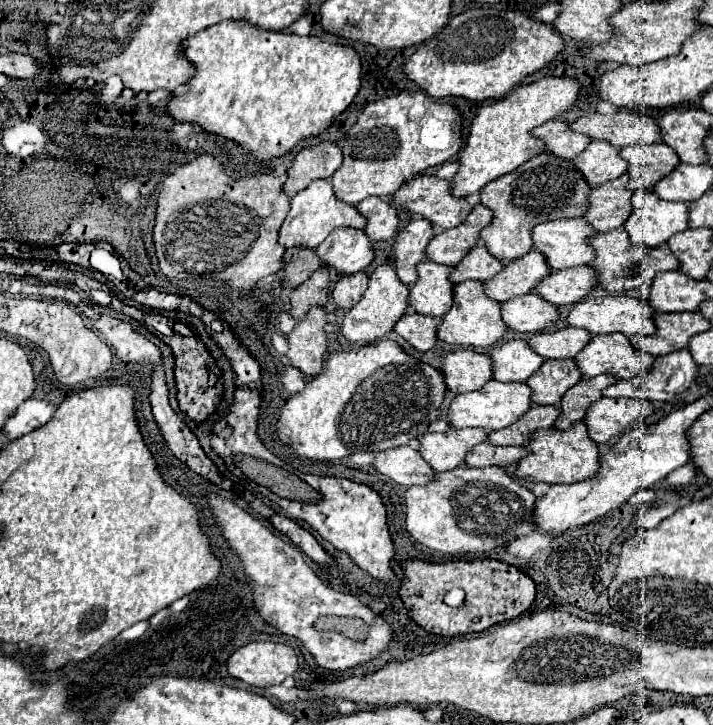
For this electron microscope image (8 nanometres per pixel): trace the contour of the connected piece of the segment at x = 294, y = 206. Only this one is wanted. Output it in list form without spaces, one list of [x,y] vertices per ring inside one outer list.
[[[317,179],[291,199],[291,211],[279,229],[279,243],[285,247],[295,247],[295,245],[317,247],[321,245],[321,241],[325,241],[325,237],[335,227],[361,227],[363,229],[365,217],[357,213],[357,207],[349,203],[341,203],[335,197],[333,185],[329,185],[329,179]]]

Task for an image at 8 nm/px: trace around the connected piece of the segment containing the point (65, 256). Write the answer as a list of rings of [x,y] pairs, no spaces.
[[[106,242],[80,243],[76,244],[72,250],[68,249],[67,244],[61,244],[60,253],[62,255],[62,262],[77,264],[83,268],[90,268],[90,253],[97,248],[115,252],[113,247]]]

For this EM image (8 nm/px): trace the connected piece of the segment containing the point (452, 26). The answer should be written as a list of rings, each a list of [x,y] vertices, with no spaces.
[[[475,7],[465,13],[453,17],[443,31],[431,37],[425,45],[421,45],[405,63],[405,73],[413,79],[427,95],[431,97],[465,97],[469,101],[483,99],[501,99],[511,89],[515,89],[525,77],[549,65],[561,51],[565,49],[563,37],[553,31],[551,25],[535,21],[531,15],[513,9],[491,9],[491,7]]]

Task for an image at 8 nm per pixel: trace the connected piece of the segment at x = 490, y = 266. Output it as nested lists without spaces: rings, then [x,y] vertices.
[[[477,245],[471,249],[471,253],[455,267],[455,271],[451,273],[451,281],[453,283],[461,283],[467,279],[479,279],[479,281],[487,281],[489,277],[495,277],[497,271],[503,269],[503,261],[493,257],[489,253],[489,249],[485,249],[485,245]]]

